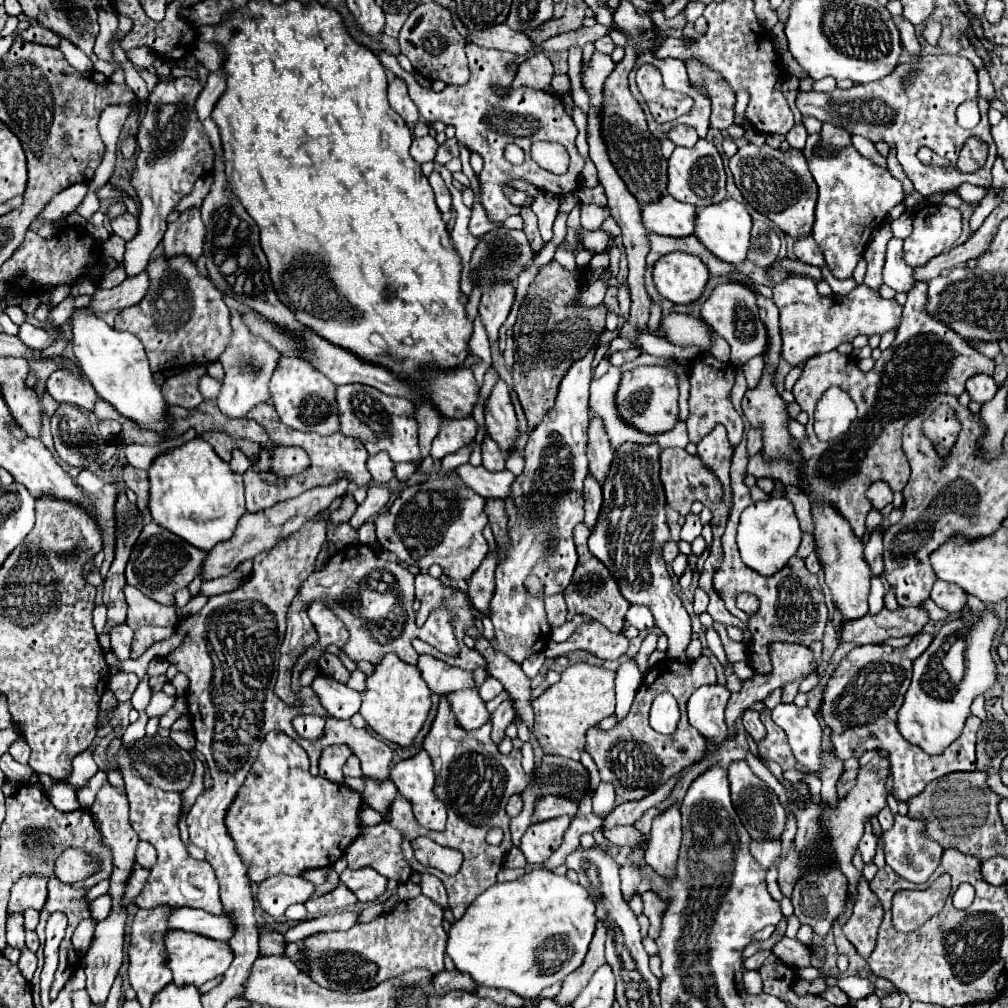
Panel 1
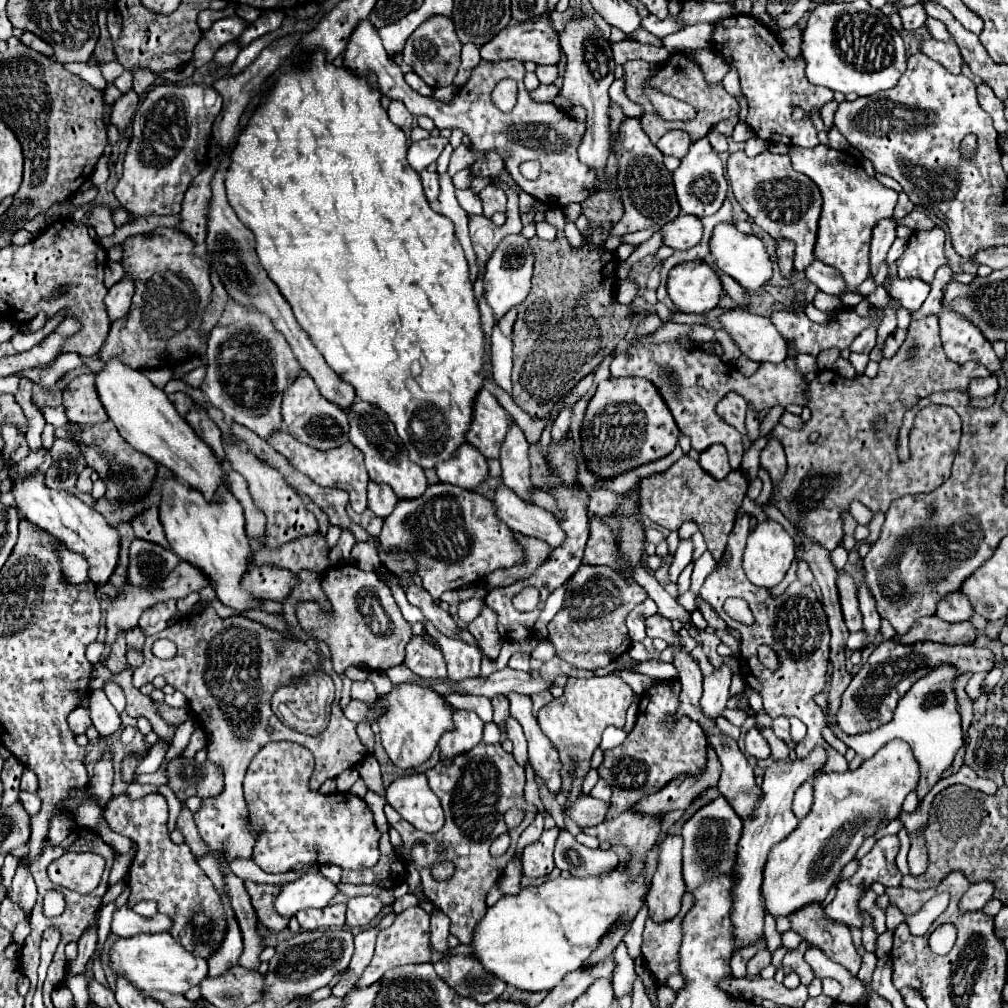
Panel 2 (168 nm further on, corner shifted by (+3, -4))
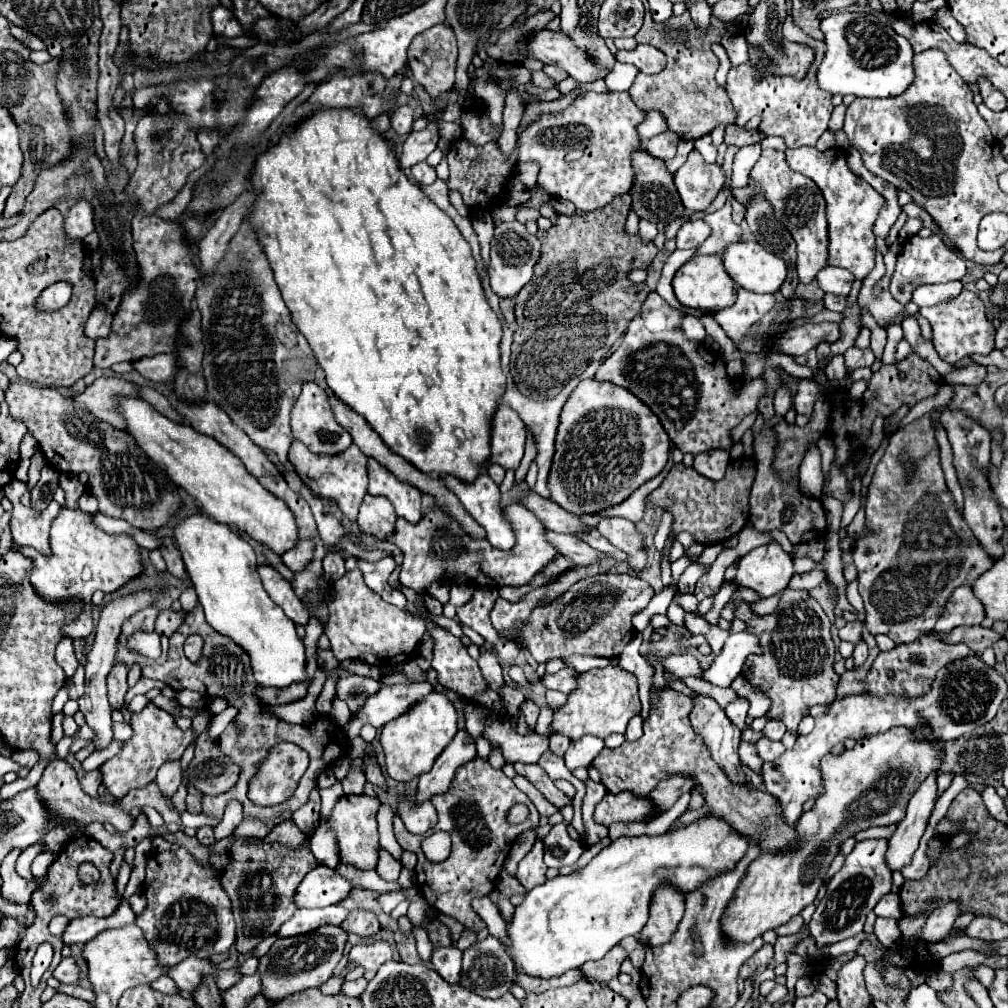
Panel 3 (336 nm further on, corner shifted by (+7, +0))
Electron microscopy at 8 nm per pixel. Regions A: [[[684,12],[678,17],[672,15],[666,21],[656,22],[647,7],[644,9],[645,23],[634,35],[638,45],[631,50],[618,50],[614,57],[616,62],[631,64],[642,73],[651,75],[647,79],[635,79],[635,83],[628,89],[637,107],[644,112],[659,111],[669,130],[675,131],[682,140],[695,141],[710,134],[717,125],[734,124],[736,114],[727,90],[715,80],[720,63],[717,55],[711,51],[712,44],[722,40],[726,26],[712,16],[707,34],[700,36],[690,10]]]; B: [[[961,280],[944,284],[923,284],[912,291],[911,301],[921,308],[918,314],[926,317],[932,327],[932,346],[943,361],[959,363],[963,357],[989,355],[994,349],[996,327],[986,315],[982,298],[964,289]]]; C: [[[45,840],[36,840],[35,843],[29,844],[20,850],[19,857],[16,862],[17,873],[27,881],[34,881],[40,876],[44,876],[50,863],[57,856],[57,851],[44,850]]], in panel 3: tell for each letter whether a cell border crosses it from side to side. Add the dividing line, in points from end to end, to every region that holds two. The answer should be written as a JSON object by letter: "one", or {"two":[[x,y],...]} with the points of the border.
{"A":{"two":[[638,44],[652,44],[664,55],[664,66],[658,72],[651,75]]},"B":{"two":[[963,288],[950,298],[921,308]]},"C":{"two":[[44,850],[30,864],[30,871],[35,878]]}}

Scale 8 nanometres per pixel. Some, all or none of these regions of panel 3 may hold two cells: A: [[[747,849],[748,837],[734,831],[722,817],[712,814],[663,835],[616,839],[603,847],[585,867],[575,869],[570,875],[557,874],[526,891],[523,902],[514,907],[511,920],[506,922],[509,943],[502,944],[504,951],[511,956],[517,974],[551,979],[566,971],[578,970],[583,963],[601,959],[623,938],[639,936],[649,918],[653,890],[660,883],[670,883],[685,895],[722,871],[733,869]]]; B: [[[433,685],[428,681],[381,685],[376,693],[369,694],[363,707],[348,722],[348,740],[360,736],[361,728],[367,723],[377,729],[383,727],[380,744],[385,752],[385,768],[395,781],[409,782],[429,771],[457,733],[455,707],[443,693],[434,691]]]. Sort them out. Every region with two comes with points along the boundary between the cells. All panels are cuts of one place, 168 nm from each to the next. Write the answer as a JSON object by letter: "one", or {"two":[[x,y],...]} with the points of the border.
{"A":"one","B":{"two":[[434,691],[428,692],[399,716],[389,720],[382,726]]}}

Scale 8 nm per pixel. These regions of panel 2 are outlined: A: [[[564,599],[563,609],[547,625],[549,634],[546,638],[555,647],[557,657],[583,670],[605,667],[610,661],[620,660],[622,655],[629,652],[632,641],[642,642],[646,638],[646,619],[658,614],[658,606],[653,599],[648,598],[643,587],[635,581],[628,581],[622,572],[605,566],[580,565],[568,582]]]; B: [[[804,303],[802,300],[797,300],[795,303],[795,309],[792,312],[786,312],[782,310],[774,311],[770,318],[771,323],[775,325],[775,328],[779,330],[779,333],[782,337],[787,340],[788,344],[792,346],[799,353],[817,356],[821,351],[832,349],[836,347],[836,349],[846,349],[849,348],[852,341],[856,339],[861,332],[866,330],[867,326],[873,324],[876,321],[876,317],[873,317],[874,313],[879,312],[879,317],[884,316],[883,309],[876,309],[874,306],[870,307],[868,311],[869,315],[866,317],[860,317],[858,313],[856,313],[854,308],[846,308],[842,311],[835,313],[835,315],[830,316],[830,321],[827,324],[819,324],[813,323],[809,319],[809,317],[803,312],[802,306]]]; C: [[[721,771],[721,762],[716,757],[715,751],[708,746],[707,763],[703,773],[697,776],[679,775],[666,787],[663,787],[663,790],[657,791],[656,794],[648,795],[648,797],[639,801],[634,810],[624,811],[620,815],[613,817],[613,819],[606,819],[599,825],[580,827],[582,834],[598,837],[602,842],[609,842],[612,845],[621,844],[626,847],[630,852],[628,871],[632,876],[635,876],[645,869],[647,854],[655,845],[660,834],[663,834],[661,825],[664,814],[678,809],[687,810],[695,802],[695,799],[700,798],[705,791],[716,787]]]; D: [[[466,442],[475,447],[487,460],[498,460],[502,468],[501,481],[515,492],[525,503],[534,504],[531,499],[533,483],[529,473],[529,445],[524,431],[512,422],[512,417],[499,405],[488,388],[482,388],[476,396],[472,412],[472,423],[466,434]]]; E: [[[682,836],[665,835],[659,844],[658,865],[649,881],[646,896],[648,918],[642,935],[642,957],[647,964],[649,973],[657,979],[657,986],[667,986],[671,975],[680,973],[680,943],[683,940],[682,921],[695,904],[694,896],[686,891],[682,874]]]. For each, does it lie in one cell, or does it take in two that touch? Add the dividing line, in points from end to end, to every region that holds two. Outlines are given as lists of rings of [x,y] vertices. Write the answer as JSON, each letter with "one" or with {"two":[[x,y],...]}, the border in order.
{"A":{"two":[[647,598],[625,619],[627,633],[632,640]]},"B":"one","C":{"two":[[634,810],[642,811],[645,814],[663,815]]},"D":{"two":[[511,421],[500,446],[498,460]]},"E":{"two":[[686,891],[682,896],[680,909],[673,918],[658,923],[647,918]]}}

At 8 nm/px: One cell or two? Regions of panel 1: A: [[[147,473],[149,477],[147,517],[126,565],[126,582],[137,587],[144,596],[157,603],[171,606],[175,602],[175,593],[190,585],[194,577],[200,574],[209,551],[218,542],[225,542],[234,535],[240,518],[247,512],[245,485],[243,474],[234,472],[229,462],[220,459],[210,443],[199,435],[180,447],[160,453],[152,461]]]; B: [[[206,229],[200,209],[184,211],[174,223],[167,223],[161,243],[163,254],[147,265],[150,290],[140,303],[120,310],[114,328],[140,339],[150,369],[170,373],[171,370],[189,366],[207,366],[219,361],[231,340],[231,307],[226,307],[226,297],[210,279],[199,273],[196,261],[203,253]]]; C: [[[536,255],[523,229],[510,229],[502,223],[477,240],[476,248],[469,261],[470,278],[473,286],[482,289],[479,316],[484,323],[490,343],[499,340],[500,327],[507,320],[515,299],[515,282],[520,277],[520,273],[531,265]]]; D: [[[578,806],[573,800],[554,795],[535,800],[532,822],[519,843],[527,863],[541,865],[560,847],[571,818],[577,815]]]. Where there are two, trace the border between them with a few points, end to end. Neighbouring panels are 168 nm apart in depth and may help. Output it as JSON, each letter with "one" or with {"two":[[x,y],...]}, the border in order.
{"A":{"two":[[147,517],[199,549],[208,551]]},"B":{"two":[[162,254],[168,257],[183,254],[194,263]]},"C":{"two":[[514,282],[496,282],[482,289]]},"D":{"two":[[571,817],[561,814],[545,821],[532,821]]}}

